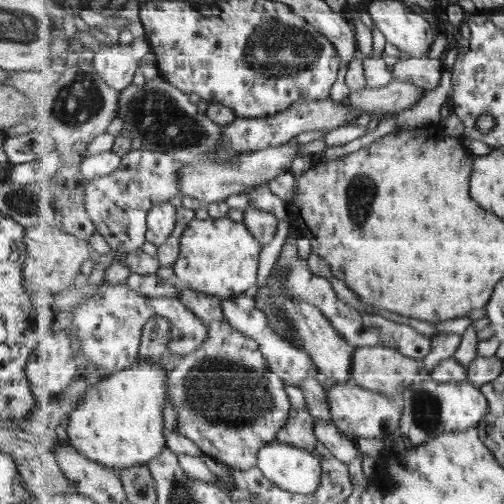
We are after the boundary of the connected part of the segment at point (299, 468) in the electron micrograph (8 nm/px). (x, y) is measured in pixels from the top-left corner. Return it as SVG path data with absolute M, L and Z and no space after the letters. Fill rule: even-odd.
M277 440L258 452L258 464L264 475L292 493L311 495L322 482L322 458L317 453Z

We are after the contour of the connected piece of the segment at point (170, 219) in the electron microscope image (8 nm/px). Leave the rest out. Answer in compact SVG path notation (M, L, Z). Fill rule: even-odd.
M168 202L155 205L148 214L146 239L154 245L164 246L176 229L178 212Z

